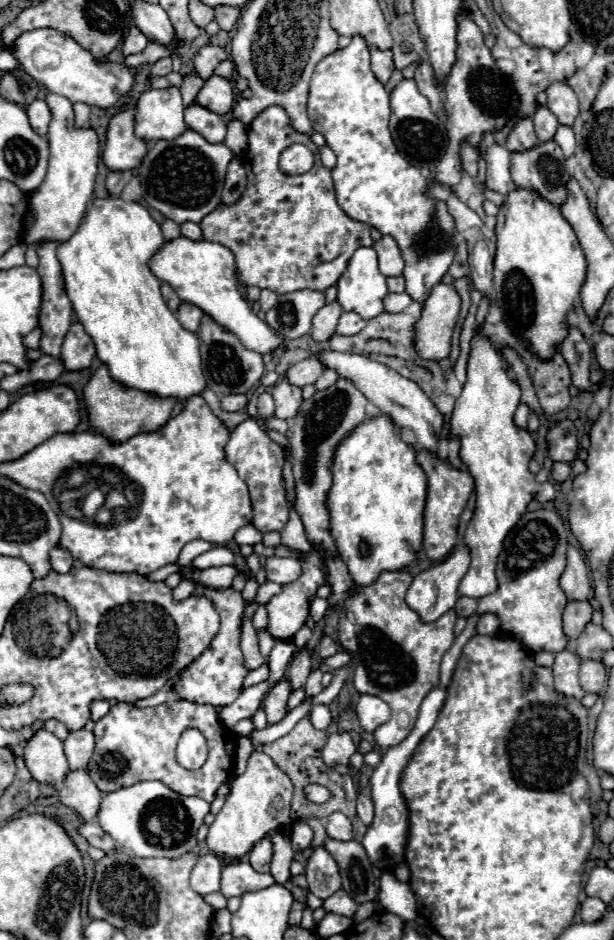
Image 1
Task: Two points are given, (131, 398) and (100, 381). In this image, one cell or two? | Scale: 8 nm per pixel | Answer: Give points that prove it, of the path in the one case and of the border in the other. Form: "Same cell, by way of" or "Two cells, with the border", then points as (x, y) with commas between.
Same cell, by way of (114, 398)

